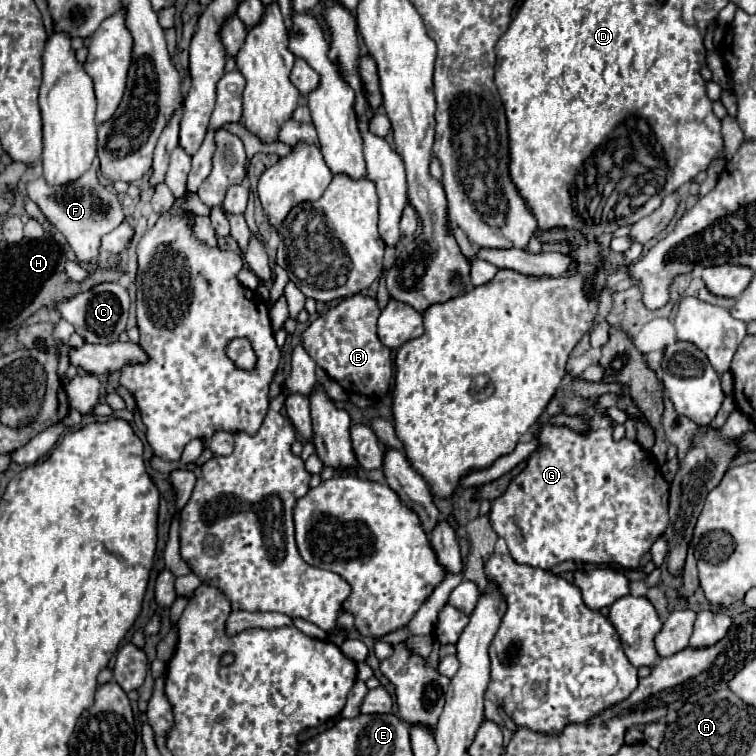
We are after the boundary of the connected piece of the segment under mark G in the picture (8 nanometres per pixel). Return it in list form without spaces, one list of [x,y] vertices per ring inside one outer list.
[[[606,394],[598,400],[590,418],[590,434],[582,436],[570,428],[546,424],[538,436],[542,448],[528,458],[526,468],[510,482],[506,492],[492,502],[490,524],[508,544],[510,556],[518,564],[548,570],[560,562],[576,560],[590,564],[610,564],[620,568],[638,568],[644,552],[668,526],[668,482],[652,462],[646,450],[636,442],[612,440],[612,424],[602,414],[614,406],[618,396]]]

